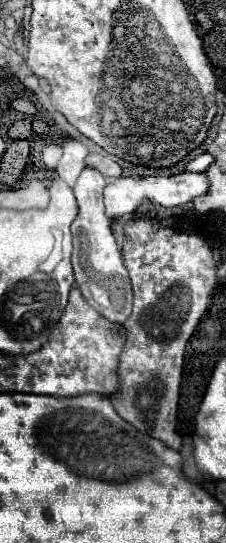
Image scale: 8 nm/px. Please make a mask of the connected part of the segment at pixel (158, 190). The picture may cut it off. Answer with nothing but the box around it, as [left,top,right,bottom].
[103,173,209,219]

